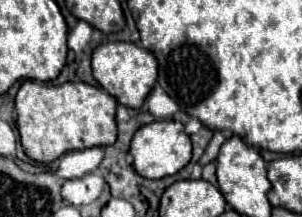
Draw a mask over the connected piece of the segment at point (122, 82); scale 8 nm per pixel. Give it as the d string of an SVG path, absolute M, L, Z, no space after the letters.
M105 42L93 52L93 78L117 98L119 104L139 110L157 82L157 60L145 48L133 42Z

